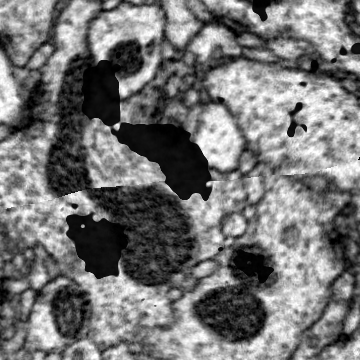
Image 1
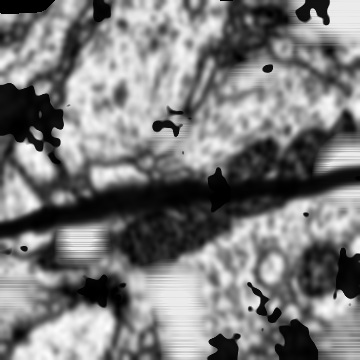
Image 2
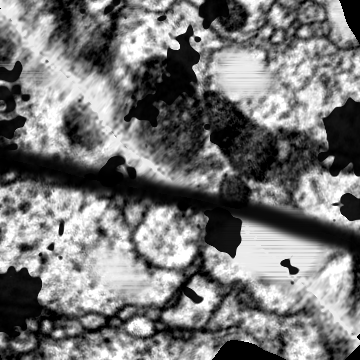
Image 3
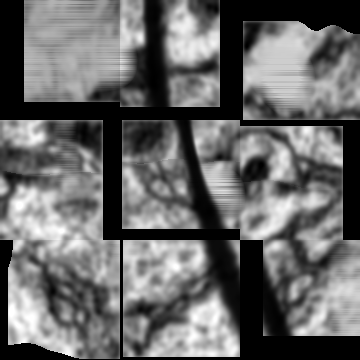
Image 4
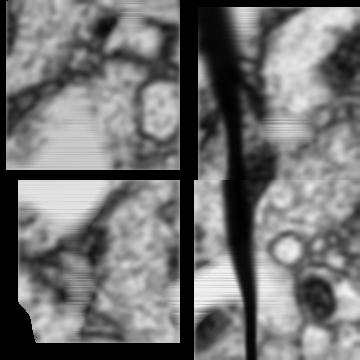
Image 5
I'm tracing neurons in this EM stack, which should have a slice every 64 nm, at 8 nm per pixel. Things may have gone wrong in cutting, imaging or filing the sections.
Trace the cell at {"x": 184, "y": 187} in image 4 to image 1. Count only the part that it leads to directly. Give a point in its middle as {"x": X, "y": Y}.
{"x": 234, "y": 225}

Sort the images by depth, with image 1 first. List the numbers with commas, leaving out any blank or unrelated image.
1, 2, 5, 3, 4

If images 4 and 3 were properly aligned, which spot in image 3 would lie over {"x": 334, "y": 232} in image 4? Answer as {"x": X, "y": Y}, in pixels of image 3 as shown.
{"x": 244, "y": 331}

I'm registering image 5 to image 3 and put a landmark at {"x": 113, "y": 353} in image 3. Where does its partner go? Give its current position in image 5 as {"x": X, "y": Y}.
{"x": 47, "y": 58}

